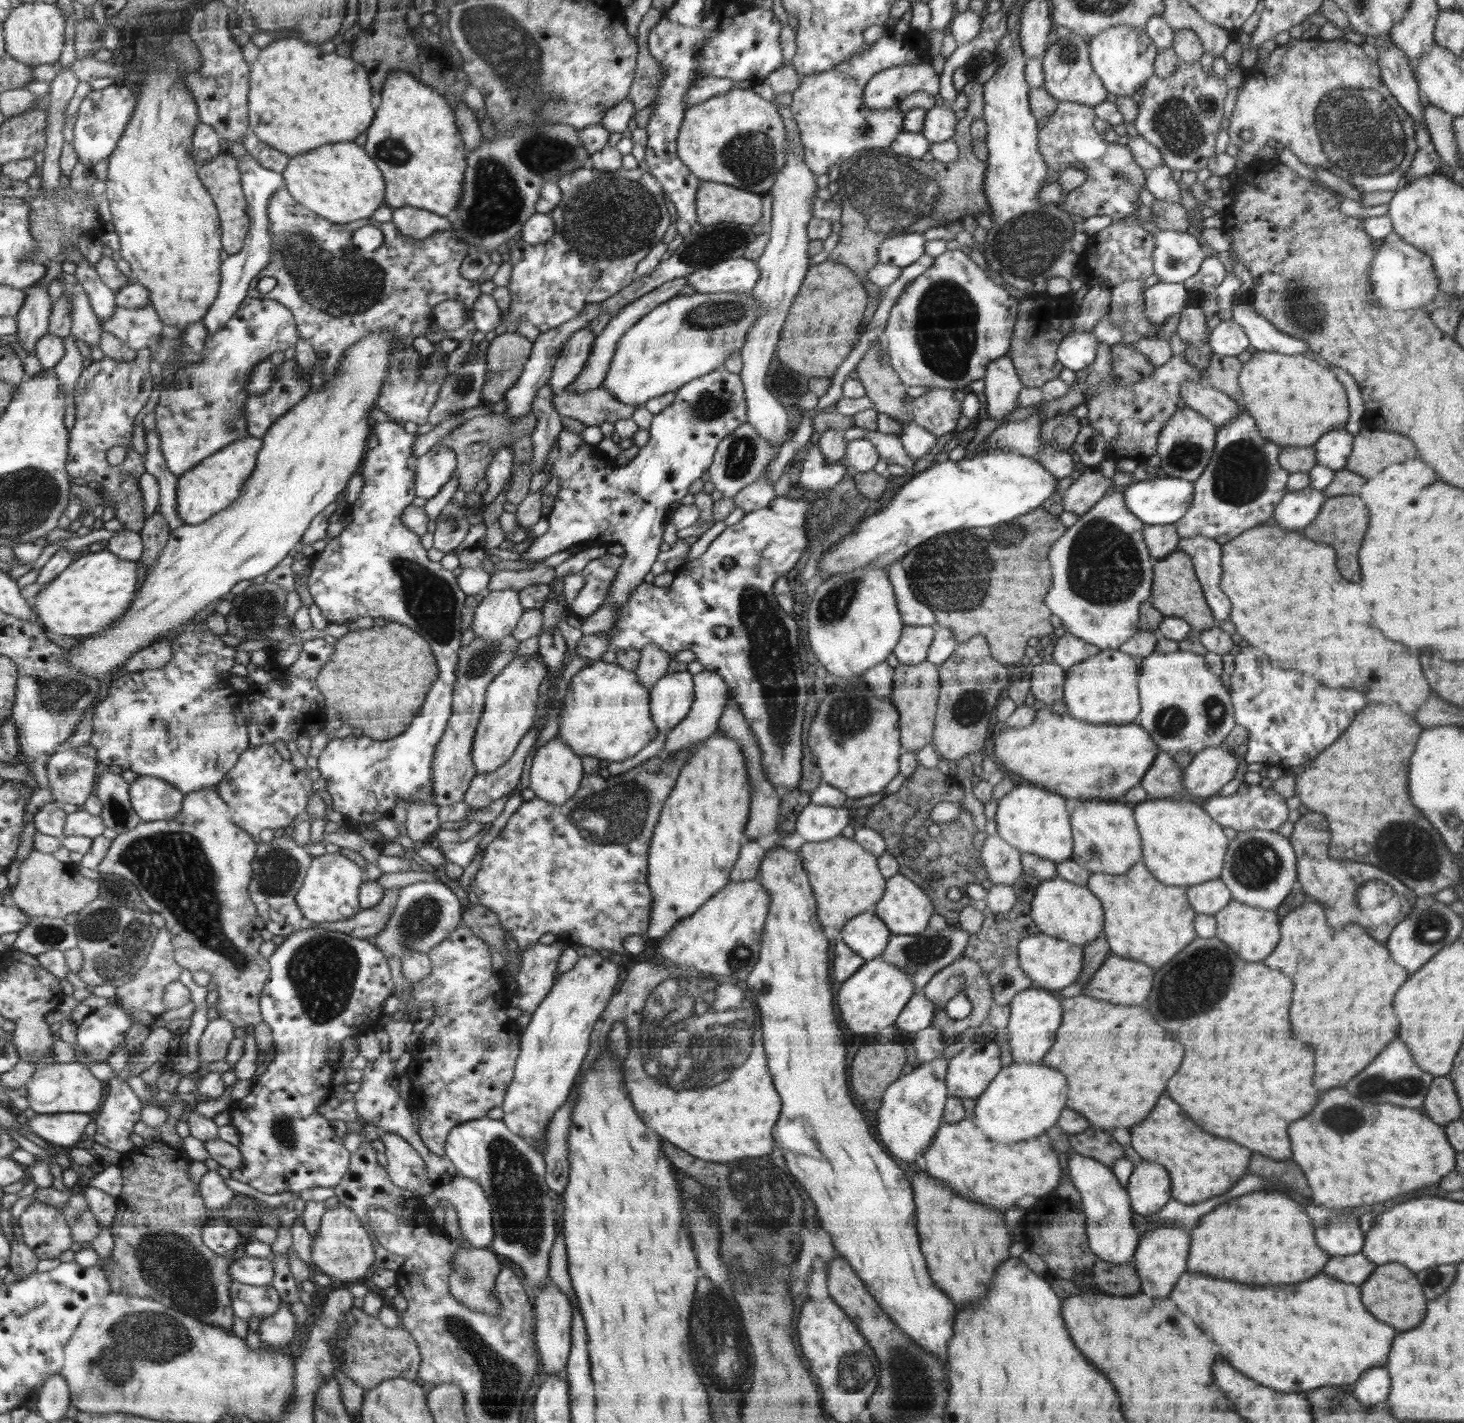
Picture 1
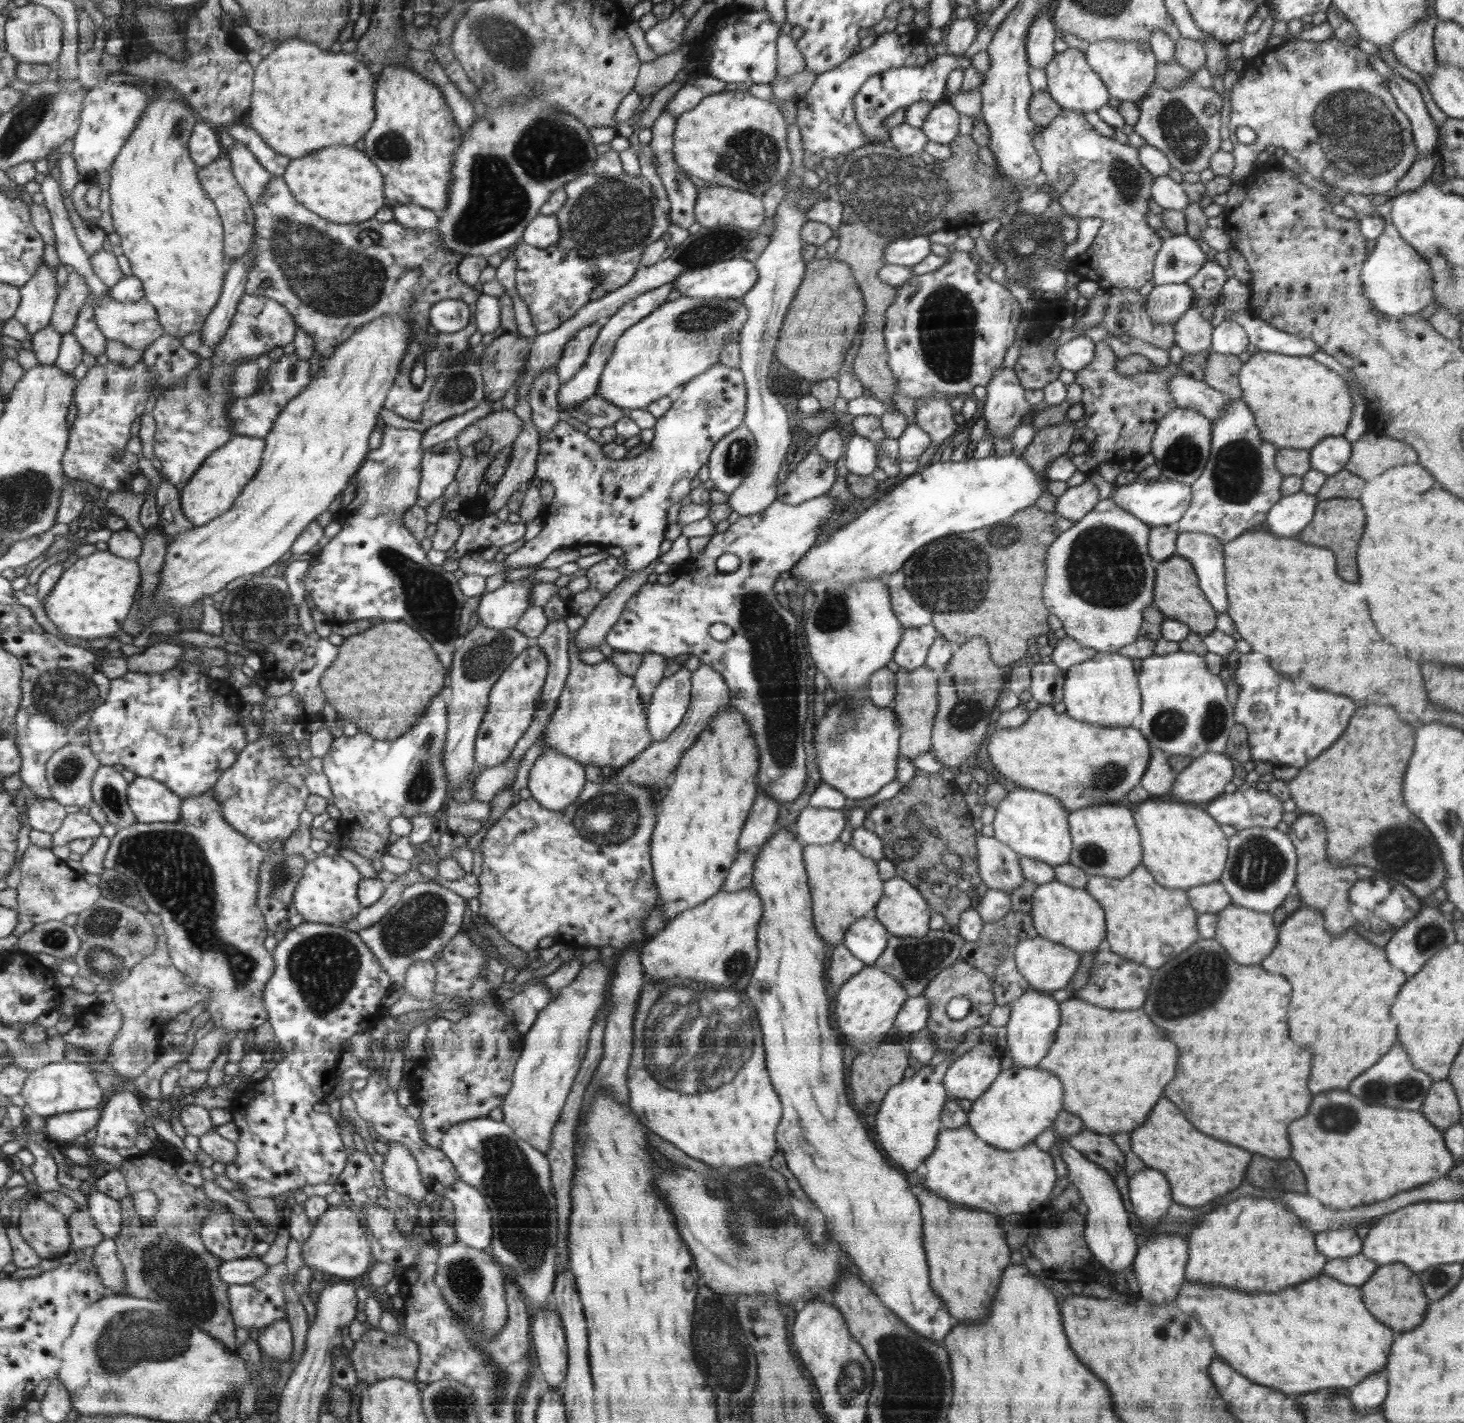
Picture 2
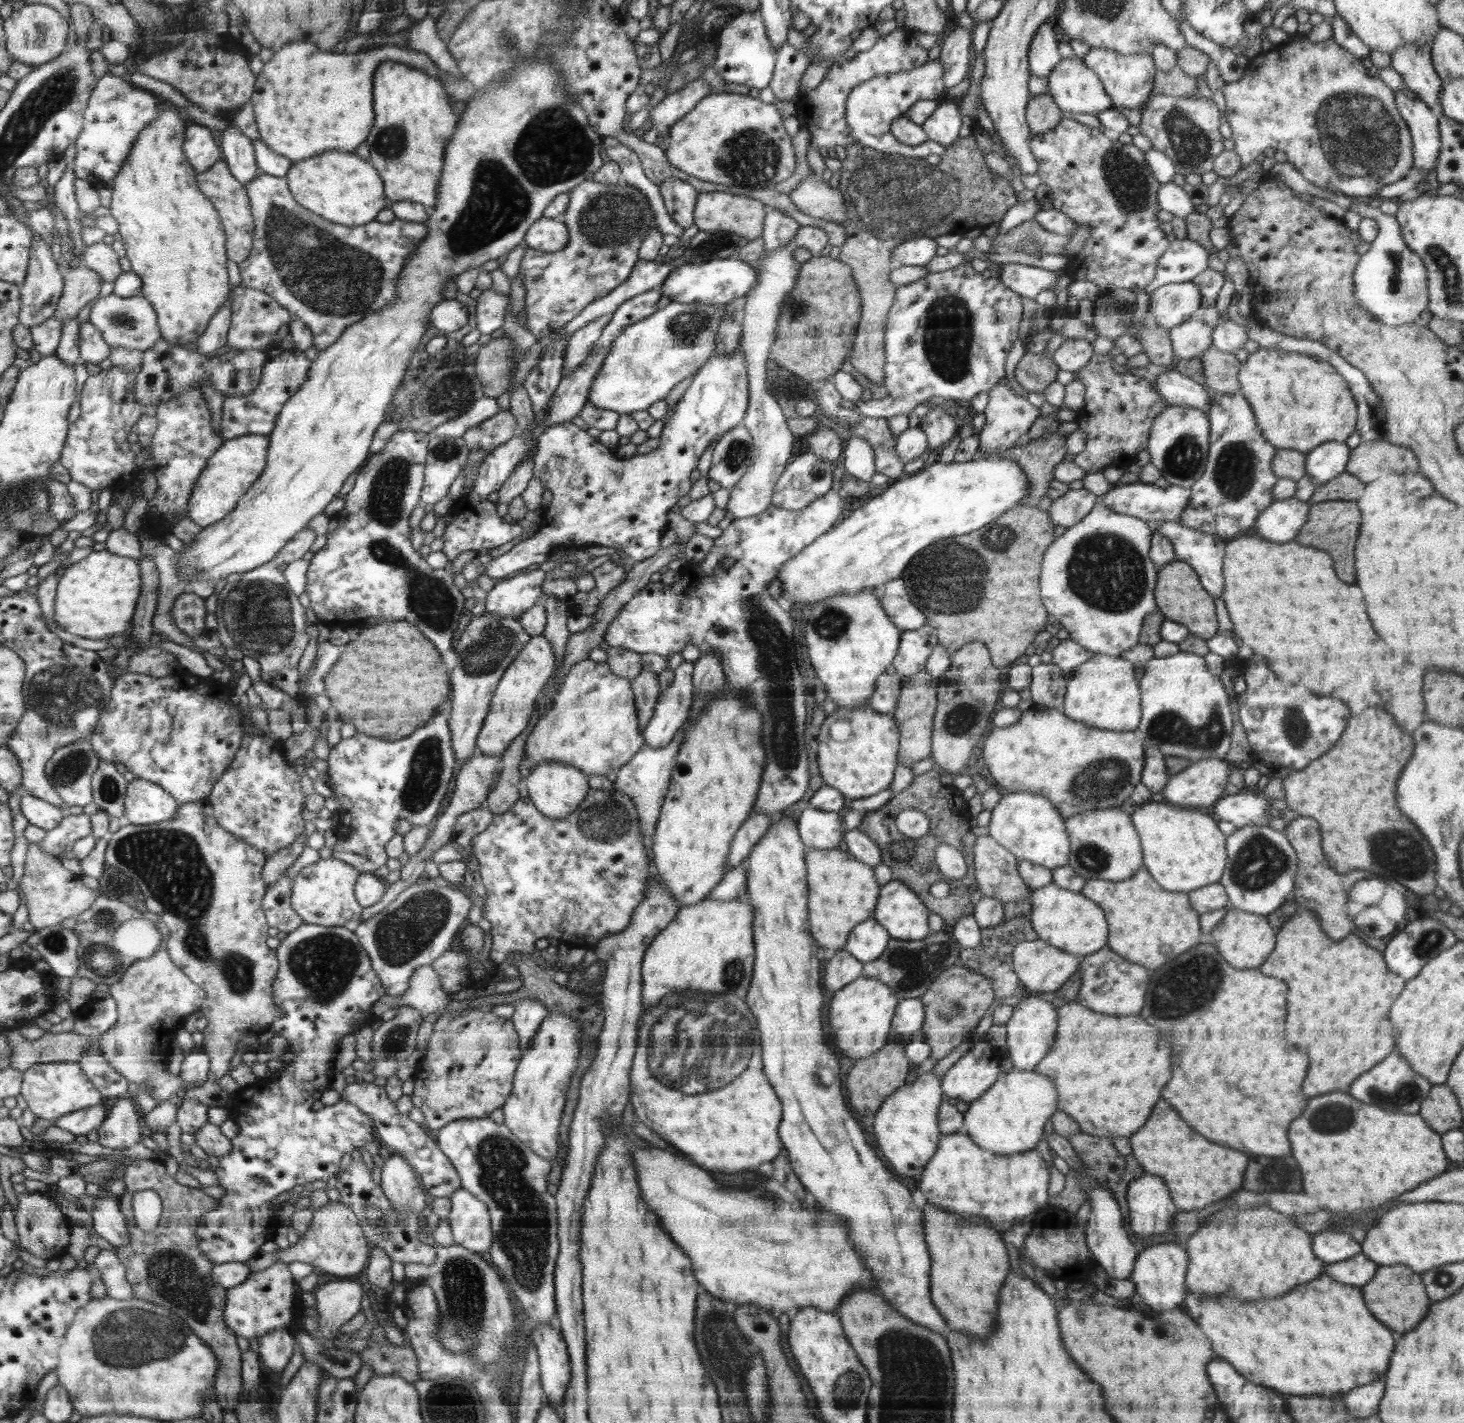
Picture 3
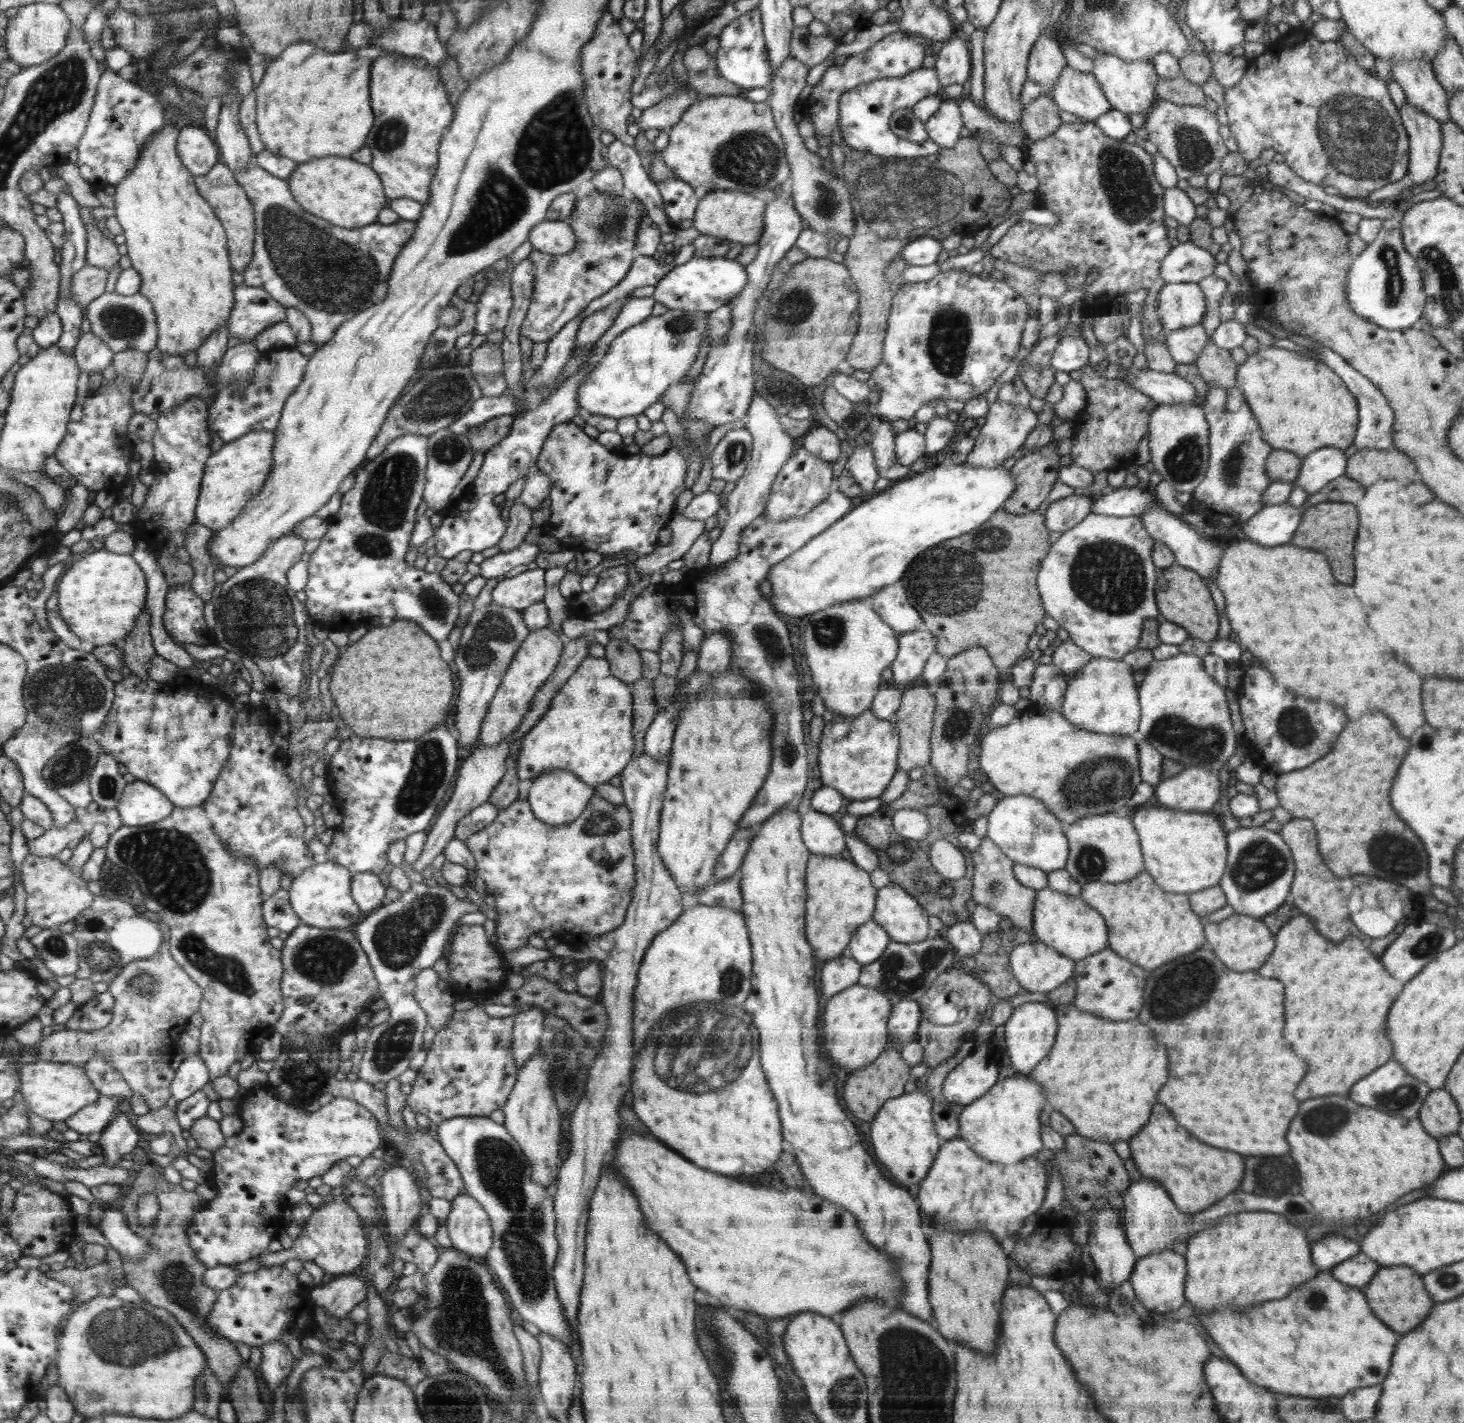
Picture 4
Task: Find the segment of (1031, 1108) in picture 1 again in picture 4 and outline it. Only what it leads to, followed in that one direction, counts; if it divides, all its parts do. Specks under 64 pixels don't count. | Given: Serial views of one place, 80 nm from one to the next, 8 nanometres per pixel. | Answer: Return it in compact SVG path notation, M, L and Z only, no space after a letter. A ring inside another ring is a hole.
M1016 1073L1011 1078L998 1080L997 1085L993 1087L984 1096L977 1098L977 1101L967 1105L959 1115L959 1137L966 1138L970 1146L974 1146L982 1158L988 1158L990 1162L1002 1164L1014 1164L1030 1156L1036 1156L1042 1150L1040 1113L1048 1108L1045 1094L1042 1091L1042 1085L1030 1076Z

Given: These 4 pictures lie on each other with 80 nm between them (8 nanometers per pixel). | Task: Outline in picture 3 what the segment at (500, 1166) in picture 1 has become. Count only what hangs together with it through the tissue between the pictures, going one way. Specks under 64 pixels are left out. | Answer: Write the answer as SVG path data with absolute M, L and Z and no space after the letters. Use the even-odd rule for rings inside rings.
M489 1117L460 1119L449 1122L437 1132L437 1144L454 1165L461 1180L461 1187L477 1195L486 1203L492 1216L493 1244L488 1257L493 1265L505 1274L503 1277L514 1290L514 1296L522 1315L529 1325L554 1323L557 1314L556 1262L558 1237L556 1202L548 1194L546 1178L552 1170L552 1162L536 1155L526 1147L505 1123L498 1123Z

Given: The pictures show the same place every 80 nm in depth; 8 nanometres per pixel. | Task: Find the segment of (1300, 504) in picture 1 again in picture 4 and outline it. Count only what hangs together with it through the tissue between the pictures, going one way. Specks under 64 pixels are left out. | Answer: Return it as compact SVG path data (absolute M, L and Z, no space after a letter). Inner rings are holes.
M1284 504L1265 505L1235 533L1238 539L1246 538L1262 546L1286 544L1298 530L1304 509Z

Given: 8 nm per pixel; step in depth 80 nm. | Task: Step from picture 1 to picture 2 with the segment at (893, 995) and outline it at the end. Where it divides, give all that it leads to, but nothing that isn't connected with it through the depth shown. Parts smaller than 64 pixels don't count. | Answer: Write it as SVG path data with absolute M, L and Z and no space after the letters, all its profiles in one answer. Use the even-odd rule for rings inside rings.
M865 965L856 976L846 981L836 994L834 1014L838 1030L842 1031L847 1043L855 1045L860 1051L874 1048L885 1042L885 1034L892 1028L897 1014L901 1012L909 993L897 979L879 966Z

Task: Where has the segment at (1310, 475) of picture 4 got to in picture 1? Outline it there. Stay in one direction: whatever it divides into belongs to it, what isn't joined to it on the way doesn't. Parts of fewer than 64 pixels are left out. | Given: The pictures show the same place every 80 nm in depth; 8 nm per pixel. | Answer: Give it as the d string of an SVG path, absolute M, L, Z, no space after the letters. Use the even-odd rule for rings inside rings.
M1345 428L1323 434L1314 444L1316 462L1332 470L1344 469L1353 449L1353 438Z

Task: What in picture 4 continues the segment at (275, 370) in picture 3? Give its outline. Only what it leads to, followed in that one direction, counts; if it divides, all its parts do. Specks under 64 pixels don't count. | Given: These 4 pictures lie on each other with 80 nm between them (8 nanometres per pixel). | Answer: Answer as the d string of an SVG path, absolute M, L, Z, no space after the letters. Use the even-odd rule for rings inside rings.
M273 348L259 358L252 382L247 387L226 387L215 393L210 408L209 427L222 442L236 440L249 432L273 431L279 423L282 409L294 389L300 384L309 356L295 348Z

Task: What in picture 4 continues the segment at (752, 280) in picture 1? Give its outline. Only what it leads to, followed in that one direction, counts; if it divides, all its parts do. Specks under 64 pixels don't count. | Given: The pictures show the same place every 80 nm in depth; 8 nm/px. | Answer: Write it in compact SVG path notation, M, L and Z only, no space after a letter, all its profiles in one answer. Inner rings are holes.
M690 258L682 266L674 266L655 285L653 297L668 308L713 312L738 296L749 282L747 268L737 260L726 258Z

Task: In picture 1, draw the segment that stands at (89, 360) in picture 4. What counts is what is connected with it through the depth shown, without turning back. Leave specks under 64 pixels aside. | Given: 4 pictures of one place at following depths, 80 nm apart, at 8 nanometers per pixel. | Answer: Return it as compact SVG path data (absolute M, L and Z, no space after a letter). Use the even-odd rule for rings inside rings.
M61 273L64 279L64 293L71 299L72 303L72 324L71 334L74 339L82 340L91 346L98 345L101 341L101 324L93 305L89 301L89 295L83 289L76 275Z

